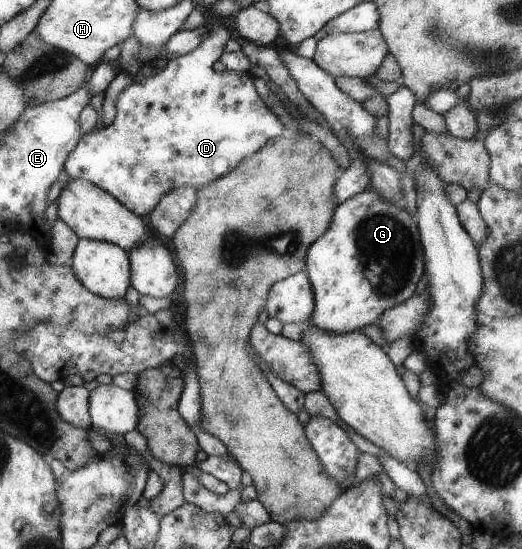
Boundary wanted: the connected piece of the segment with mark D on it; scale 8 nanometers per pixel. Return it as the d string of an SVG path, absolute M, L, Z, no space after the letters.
M207 17L205 22L206 34L201 38L199 45L196 45L186 54L167 61L164 69L155 76L143 77L139 75L139 73L135 74L134 80L129 82L116 97L114 103L116 115L113 121L108 126L103 126L99 131L85 134L76 147L72 149L65 160L65 175L69 178L77 178L91 182L93 185L112 194L122 206L125 206L125 209L136 214L138 218L145 220L148 213L156 207L158 201L167 195L171 188L177 186L195 186L198 189L199 186L210 184L218 177L227 175L227 173L239 164L241 159L255 153L263 144L269 141L269 139L272 140L274 137L286 134L283 124L281 124L277 116L264 105L259 95L257 95L257 91L255 91L255 87L253 86L254 77L249 72L237 73L227 69L215 72L211 68L213 63L222 54L227 40L233 36L229 29L229 23L230 21L215 21L211 19L211 17Z

